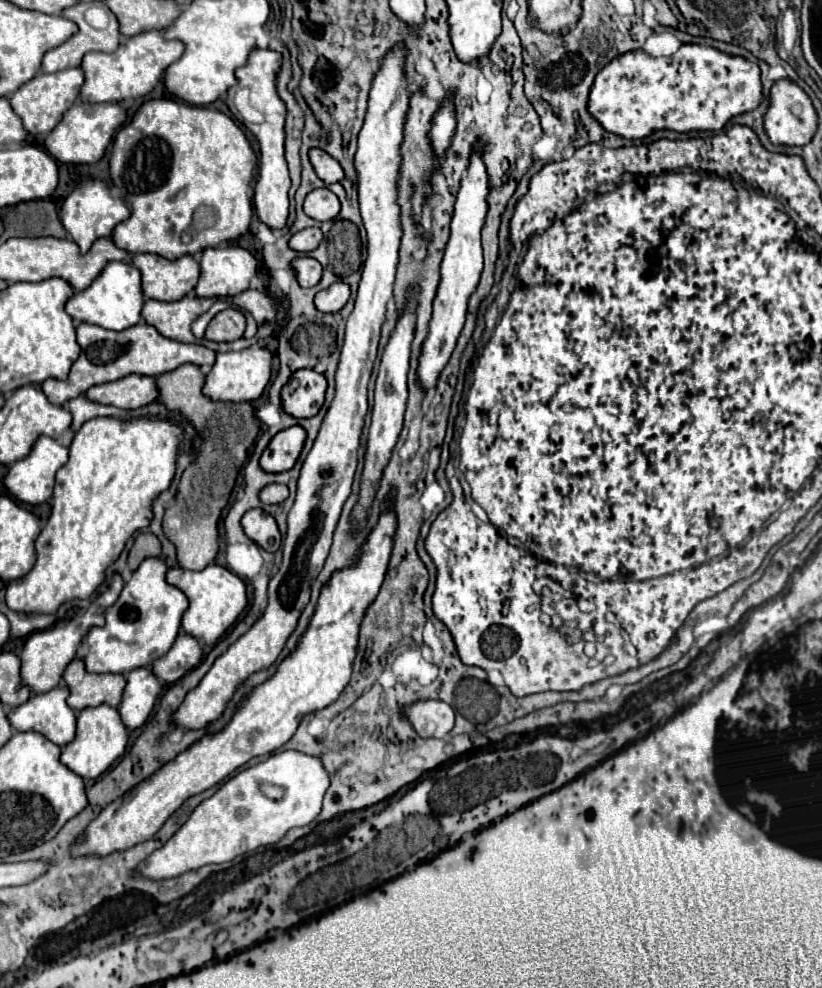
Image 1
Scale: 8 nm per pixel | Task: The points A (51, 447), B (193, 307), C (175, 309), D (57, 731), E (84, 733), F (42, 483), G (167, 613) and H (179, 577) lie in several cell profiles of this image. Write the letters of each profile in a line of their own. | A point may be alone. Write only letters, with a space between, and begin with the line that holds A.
A F
B C
D
E
G
H

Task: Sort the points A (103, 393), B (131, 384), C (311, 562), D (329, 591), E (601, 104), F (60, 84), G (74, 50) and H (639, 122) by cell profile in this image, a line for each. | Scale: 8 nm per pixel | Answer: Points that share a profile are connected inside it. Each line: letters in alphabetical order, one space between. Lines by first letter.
A B
C
D
E H
F
G

